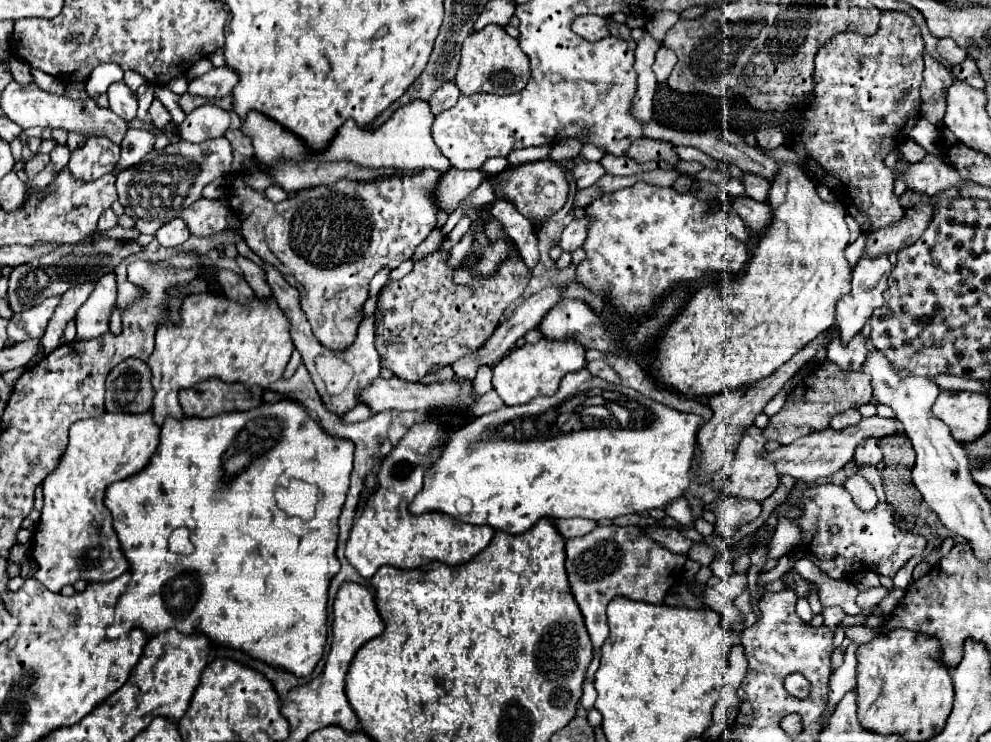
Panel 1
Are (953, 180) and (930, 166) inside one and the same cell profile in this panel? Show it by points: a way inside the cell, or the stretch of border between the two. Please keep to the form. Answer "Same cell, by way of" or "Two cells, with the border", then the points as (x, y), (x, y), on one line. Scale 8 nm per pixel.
Same cell, by way of (936, 184)

